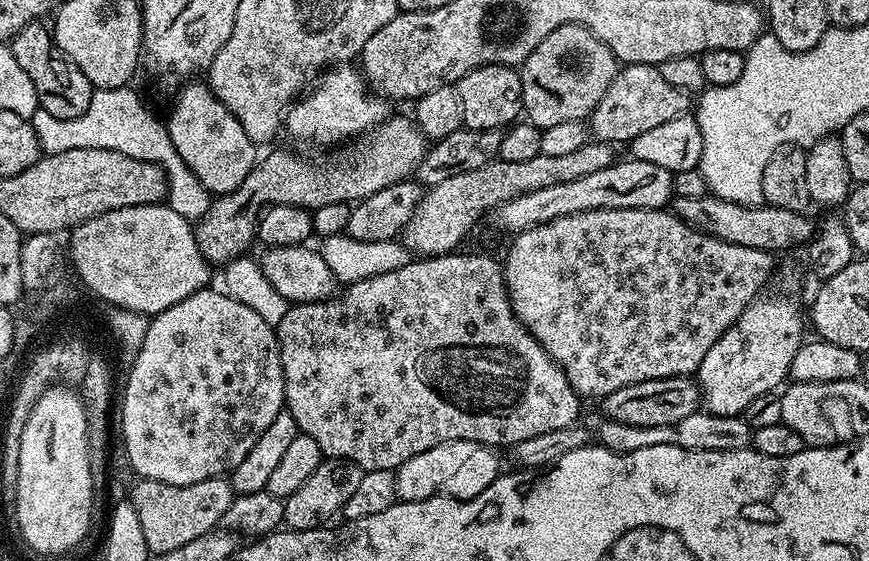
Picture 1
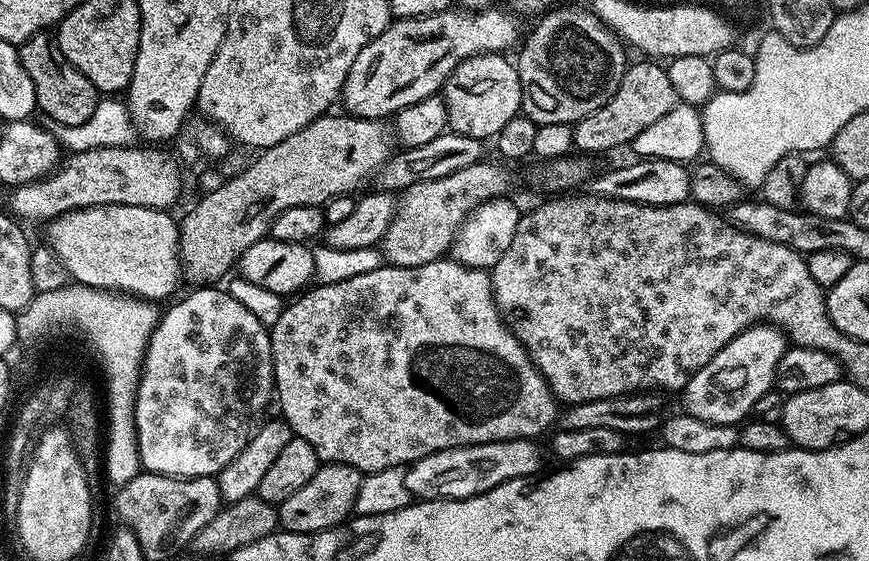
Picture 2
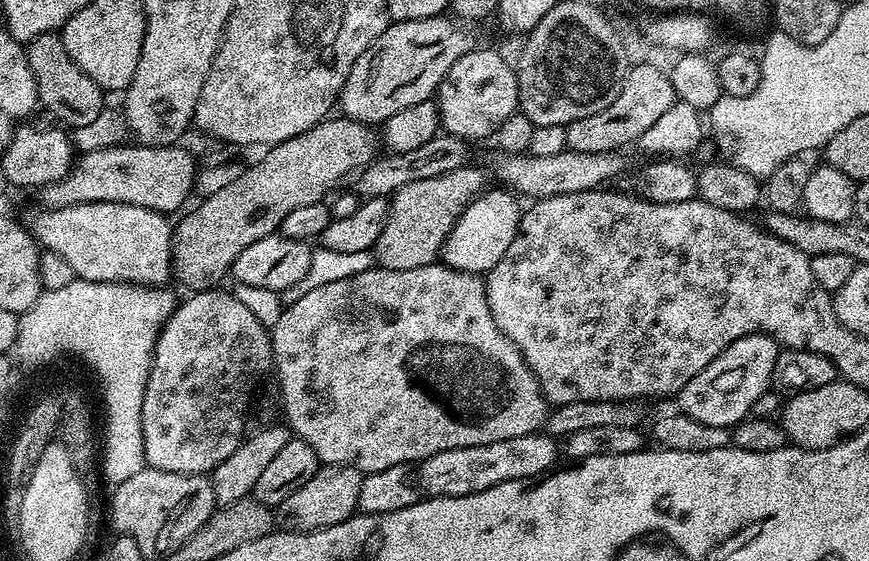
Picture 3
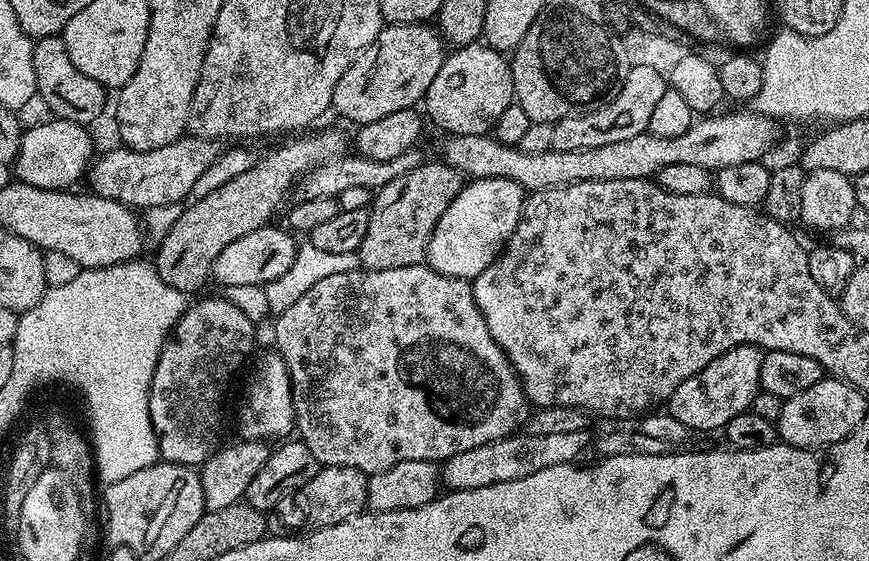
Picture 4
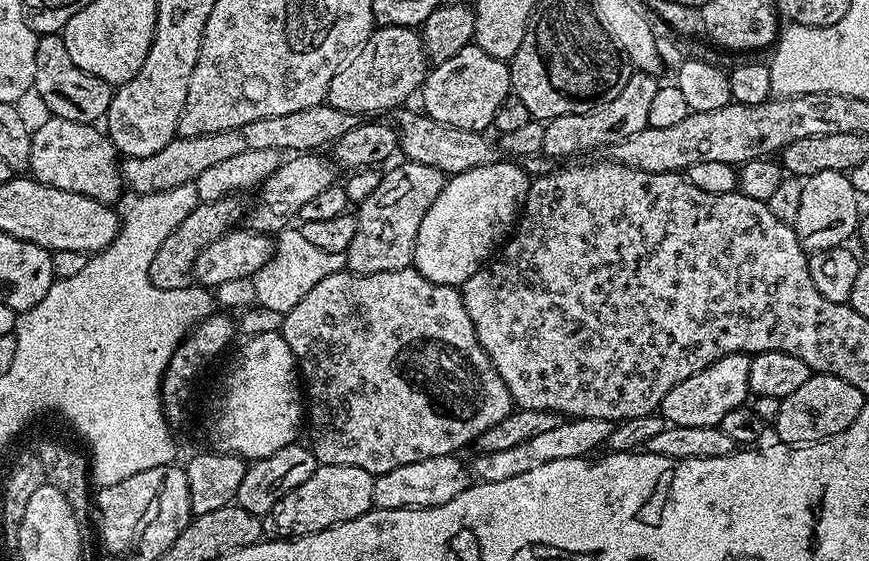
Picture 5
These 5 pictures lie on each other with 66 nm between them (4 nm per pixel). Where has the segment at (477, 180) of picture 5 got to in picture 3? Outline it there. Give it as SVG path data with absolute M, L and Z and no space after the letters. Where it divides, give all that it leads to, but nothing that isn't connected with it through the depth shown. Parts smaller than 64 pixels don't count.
M496 186L493 192L481 192L466 206L450 234L444 239L443 263L450 268L457 268L459 272L487 274L498 262L498 258L502 258L502 254L510 250L510 242L514 242L522 215L522 204L519 202L521 203L511 191L500 186Z

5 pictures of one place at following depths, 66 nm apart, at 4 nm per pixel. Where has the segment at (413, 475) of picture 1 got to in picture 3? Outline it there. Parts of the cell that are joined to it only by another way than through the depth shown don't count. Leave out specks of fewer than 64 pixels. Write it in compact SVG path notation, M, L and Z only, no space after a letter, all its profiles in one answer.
M531 432L522 438L490 442L486 446L442 450L442 454L419 461L418 488L428 496L465 496L511 480L532 482L557 467L556 452L558 456L557 441L540 432Z

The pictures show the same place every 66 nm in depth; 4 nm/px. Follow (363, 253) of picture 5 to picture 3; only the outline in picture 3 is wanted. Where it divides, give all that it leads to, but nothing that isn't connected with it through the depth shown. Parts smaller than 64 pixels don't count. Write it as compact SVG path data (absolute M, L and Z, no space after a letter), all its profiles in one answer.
M465 166L458 170L450 170L446 174L438 174L432 178L422 178L416 182L410 182L406 186L402 186L397 192L391 193L390 199L388 200L388 217L386 222L382 226L382 232L378 234L378 240L374 249L374 260L379 267L389 268L390 270L414 270L418 266L426 266L427 264L437 263L438 257L441 255L444 239L450 234L450 230L458 222L458 218L466 210L466 206L475 200L481 192L485 191L486 184L484 184L484 172L480 168L472 168L473 166Z

